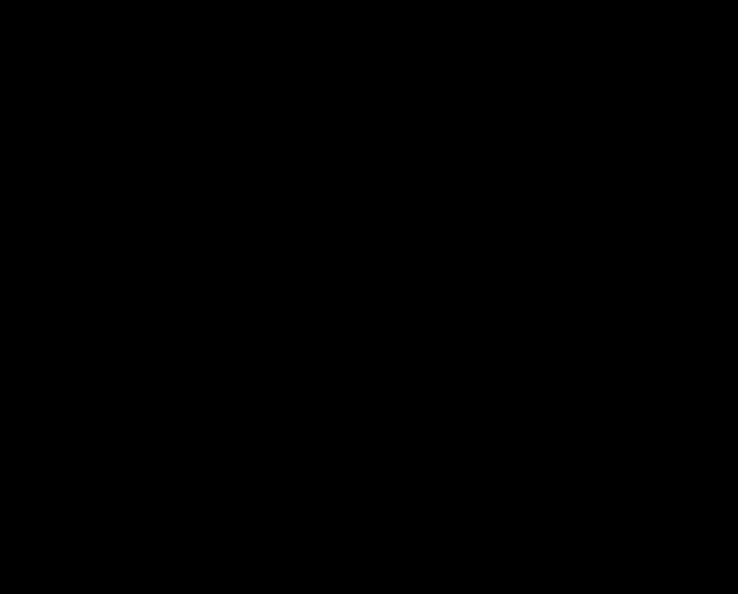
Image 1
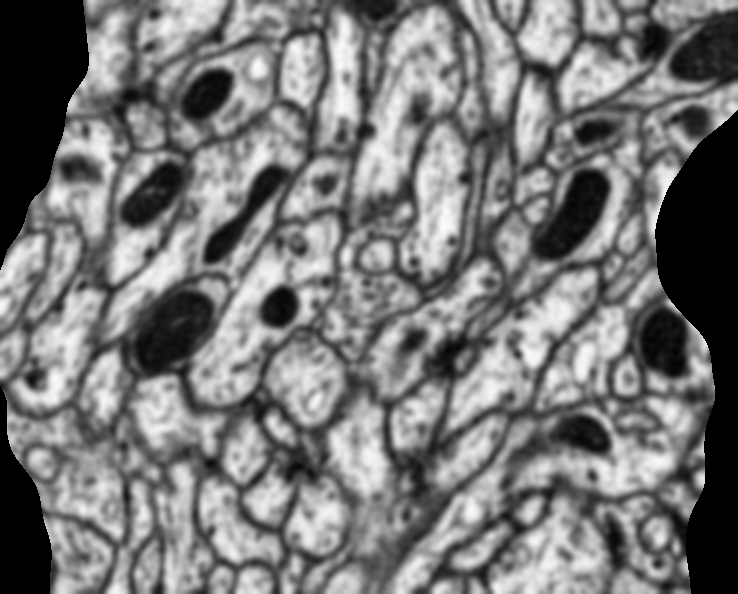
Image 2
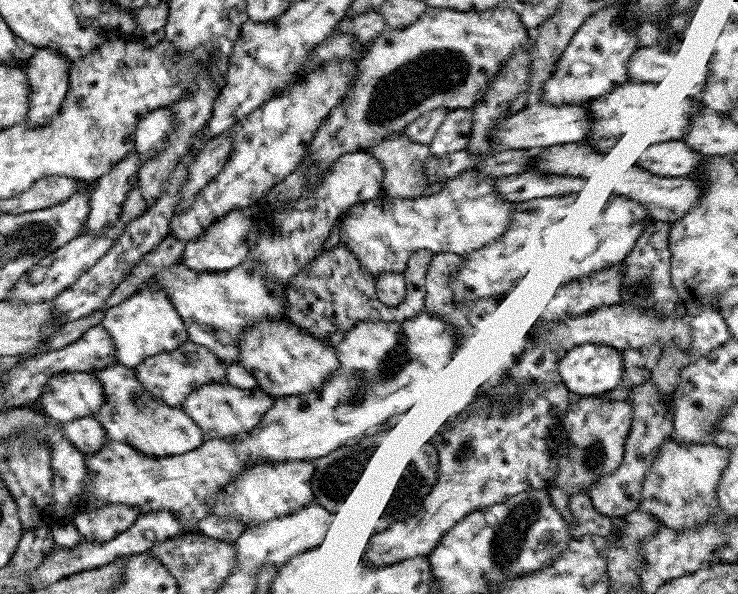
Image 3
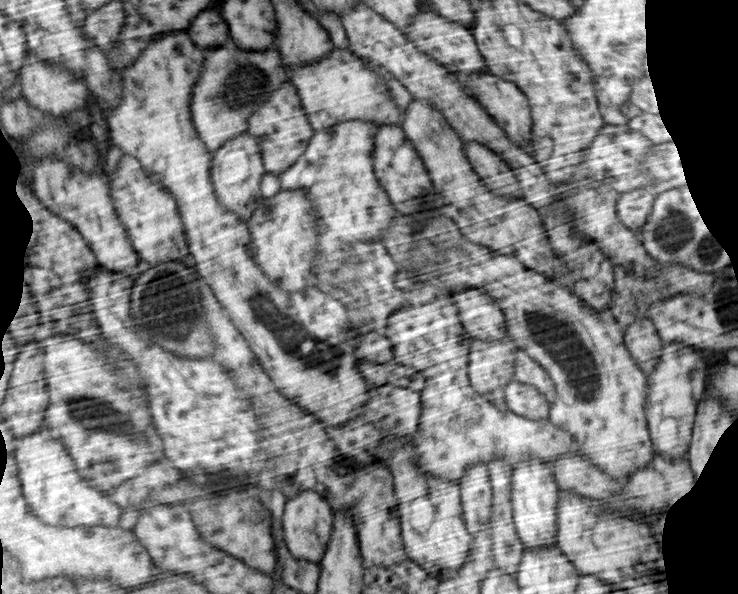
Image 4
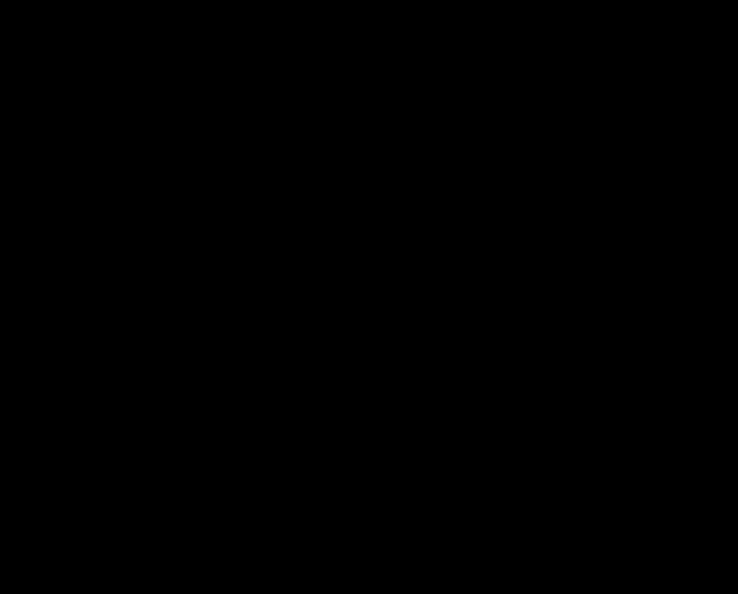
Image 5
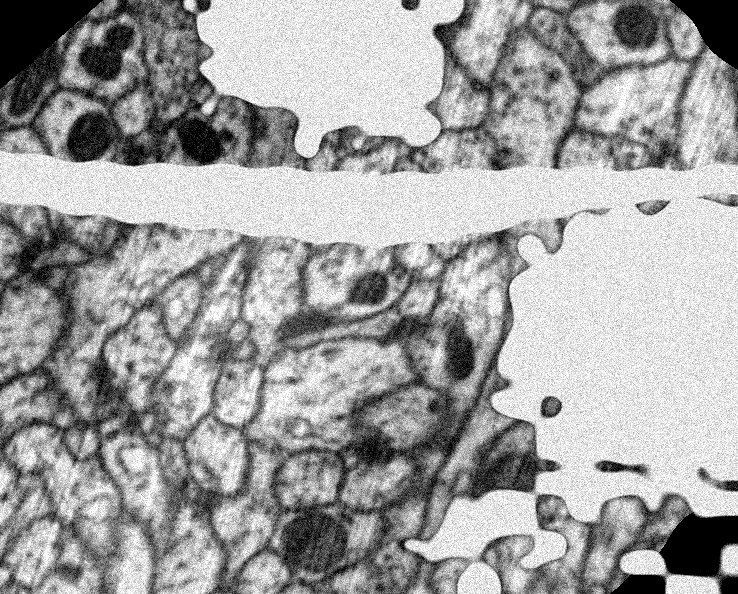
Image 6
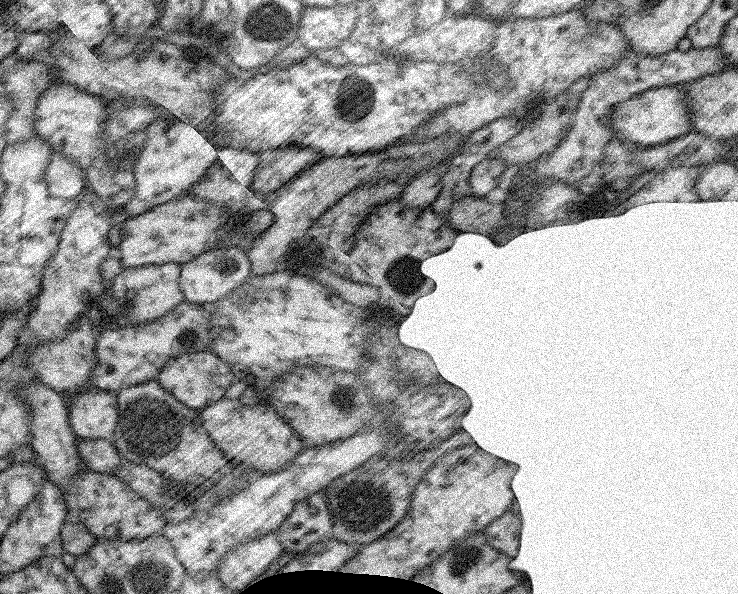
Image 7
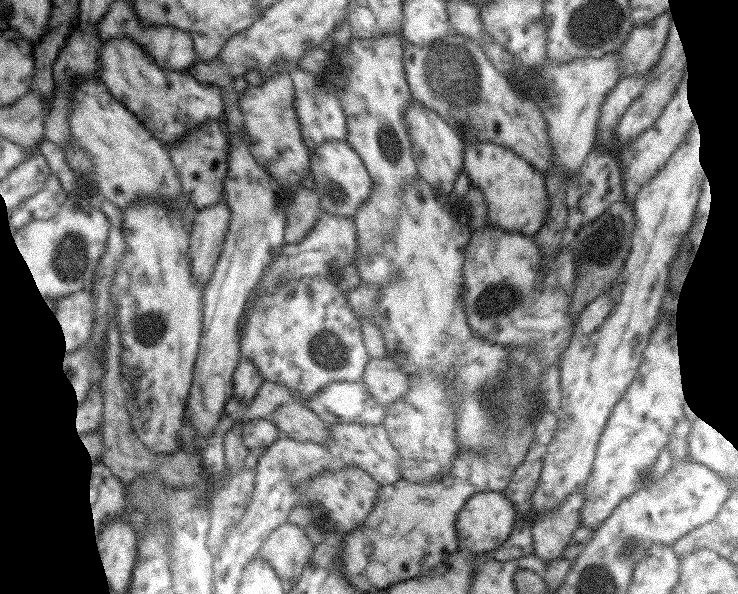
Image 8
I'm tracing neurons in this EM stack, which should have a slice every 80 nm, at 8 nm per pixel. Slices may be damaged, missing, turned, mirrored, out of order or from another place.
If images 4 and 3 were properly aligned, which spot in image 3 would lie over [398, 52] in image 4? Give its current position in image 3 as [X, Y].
[119, 259]

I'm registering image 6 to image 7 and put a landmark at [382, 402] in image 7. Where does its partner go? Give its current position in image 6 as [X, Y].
[474, 389]

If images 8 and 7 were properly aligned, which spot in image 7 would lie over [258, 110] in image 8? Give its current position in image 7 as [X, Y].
[141, 232]

